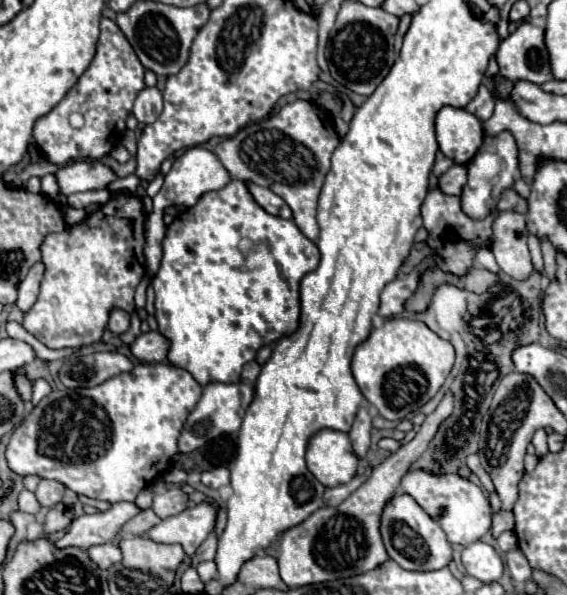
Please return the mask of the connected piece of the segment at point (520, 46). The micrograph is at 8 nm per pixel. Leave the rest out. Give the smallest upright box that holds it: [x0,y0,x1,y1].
[495,21,551,85]

